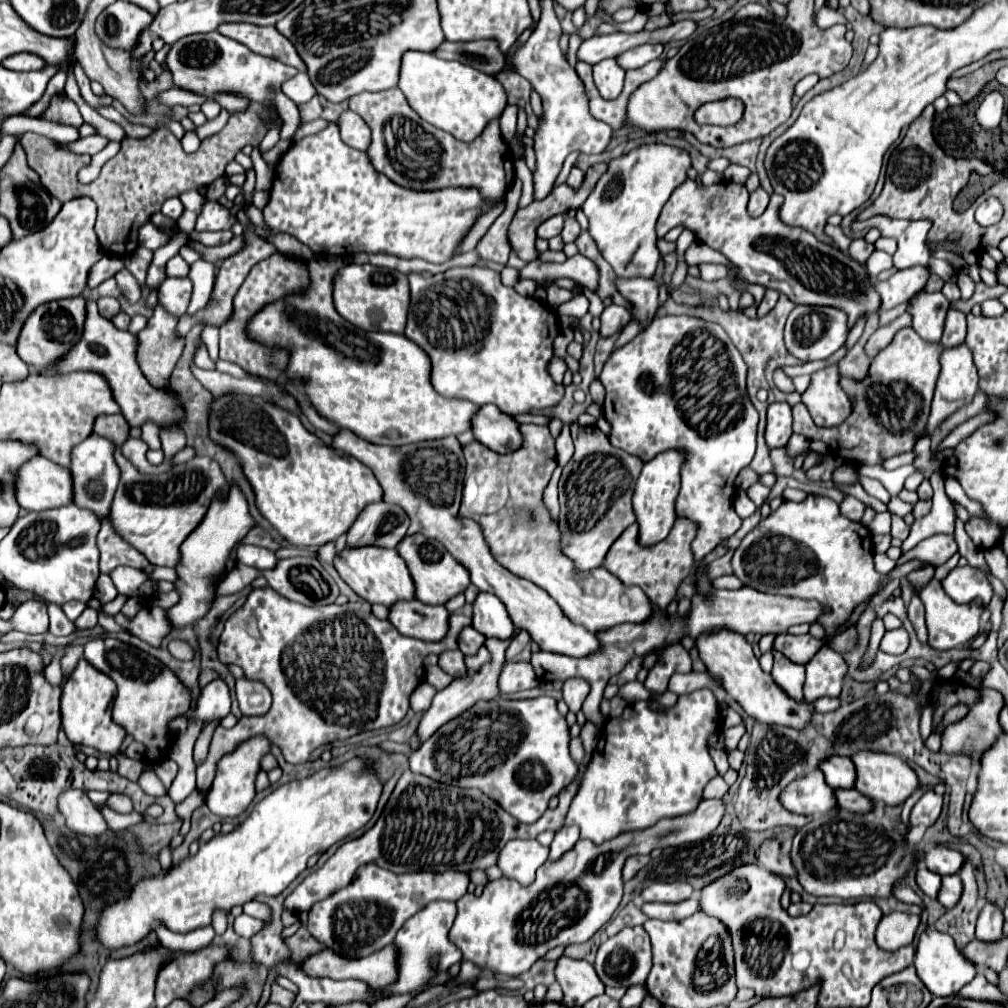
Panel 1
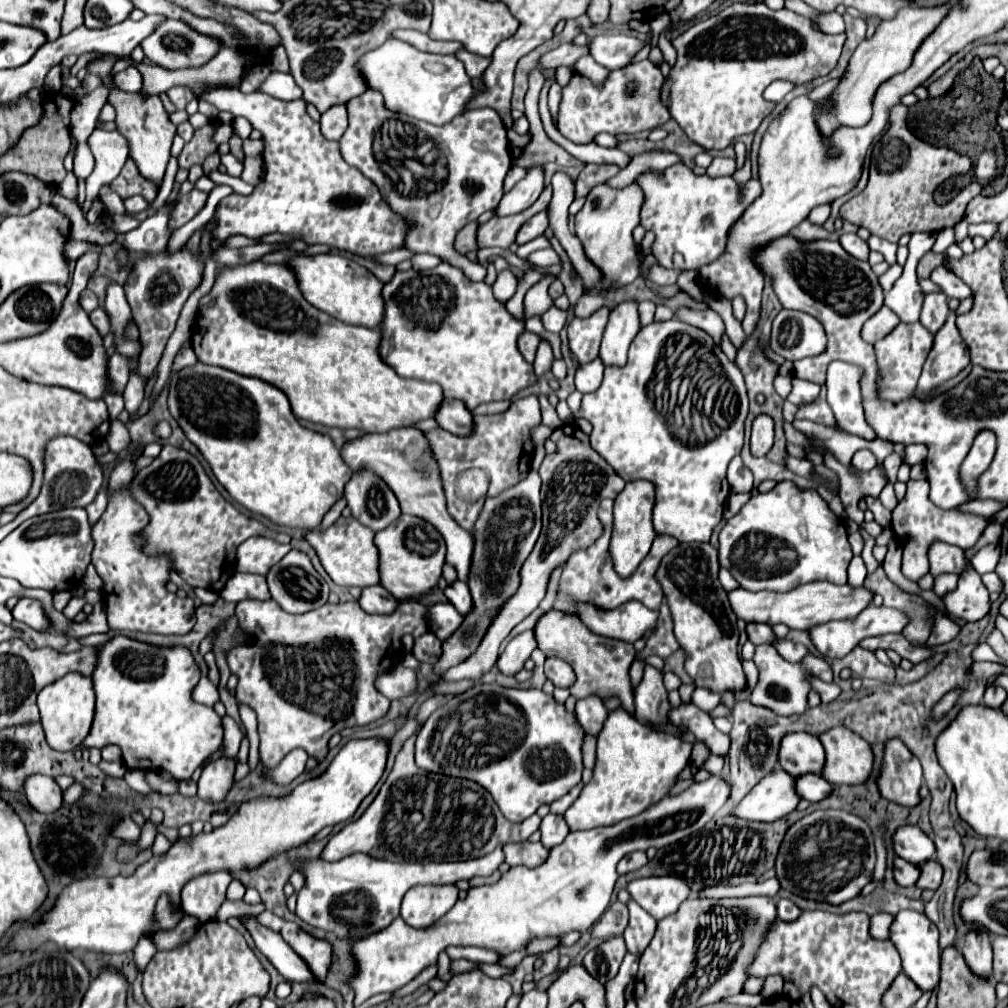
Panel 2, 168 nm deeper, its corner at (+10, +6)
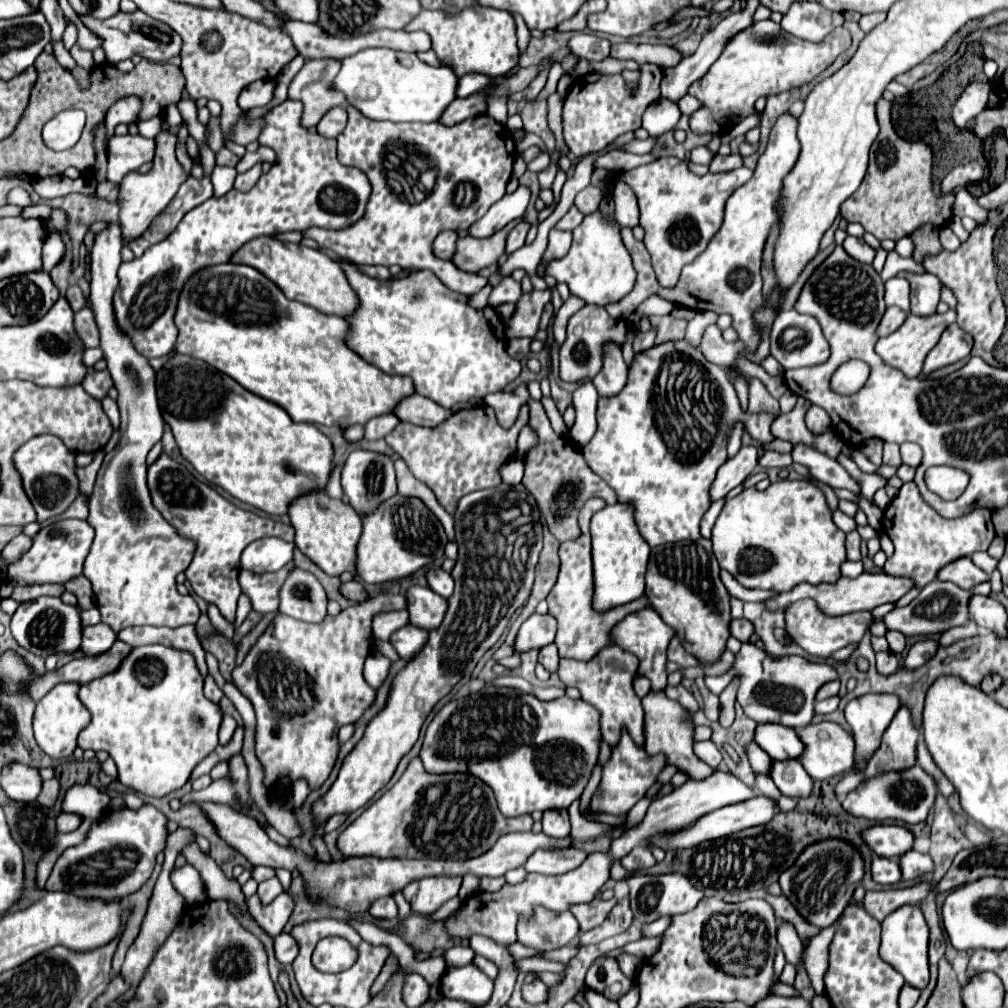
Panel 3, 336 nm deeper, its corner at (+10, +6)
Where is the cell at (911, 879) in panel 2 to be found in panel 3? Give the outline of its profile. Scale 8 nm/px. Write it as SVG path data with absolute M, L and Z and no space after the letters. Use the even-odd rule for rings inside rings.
M872 858L872 880L878 884L896 884L900 880L900 866L894 858Z

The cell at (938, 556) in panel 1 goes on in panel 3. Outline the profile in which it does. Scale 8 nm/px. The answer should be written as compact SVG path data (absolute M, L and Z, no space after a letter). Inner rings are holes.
M960 558L960 560L954 560L948 566L944 566L938 572L938 580L948 580L964 590L970 590L980 582L988 582L990 576L986 572L982 572L978 566L974 566L974 562L970 558Z

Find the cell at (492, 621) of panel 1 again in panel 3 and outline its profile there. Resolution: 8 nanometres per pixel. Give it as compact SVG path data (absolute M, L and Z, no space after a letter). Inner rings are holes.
M432 568L426 572L426 580L430 590L434 590L436 594L440 594L442 598L450 598L452 590L454 590L454 580L448 572L444 572L442 568Z

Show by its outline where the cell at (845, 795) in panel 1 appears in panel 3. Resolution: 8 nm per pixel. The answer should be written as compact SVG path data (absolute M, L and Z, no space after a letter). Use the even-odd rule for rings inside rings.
M772 760L770 778L780 788L780 792L790 798L808 796L812 792L812 778L798 760Z

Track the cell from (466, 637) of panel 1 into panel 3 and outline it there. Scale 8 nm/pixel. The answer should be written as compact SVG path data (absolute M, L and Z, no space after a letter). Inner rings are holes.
M410 586L406 590L410 624L420 626L424 630L434 630L440 626L446 614L446 600L424 586Z

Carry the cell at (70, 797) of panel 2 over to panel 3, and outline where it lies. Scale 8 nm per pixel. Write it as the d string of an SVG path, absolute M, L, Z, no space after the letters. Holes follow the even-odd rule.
M56 778L44 780L42 792L40 792L40 796L38 796L38 802L40 802L42 806L48 806L48 808L54 806L56 796L58 796L58 790L60 790L60 786L58 786L58 780L56 780Z

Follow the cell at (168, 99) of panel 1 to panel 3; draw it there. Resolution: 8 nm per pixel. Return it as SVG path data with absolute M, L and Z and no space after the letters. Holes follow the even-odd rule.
M294 100L282 102L264 116L266 128L258 142L274 148L278 162L248 192L232 188L222 198L212 196L190 210L166 240L150 246L142 258L120 266L120 282L114 292L114 316L144 358L166 356L174 350L178 336L174 310L184 282L196 270L230 260L242 244L258 236L274 236L290 230L302 232L312 226L340 230L362 218L370 196L366 174L358 168L342 166L336 158L336 140L302 128L300 116L302 104Z

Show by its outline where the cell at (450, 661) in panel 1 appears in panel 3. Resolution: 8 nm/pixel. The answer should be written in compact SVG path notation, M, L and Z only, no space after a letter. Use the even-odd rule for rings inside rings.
M406 624L390 636L390 642L398 650L400 658L410 660L426 644L426 630L412 628L412 624Z

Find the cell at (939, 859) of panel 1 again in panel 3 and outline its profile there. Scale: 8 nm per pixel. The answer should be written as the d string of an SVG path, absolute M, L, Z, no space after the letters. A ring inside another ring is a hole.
M880 824L866 828L866 832L862 832L862 840L876 856L884 858L898 858L900 854L908 852L914 844L914 836L910 830Z

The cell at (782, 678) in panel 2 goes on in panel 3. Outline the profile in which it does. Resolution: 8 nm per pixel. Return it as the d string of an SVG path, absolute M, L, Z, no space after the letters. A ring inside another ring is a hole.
M746 642L742 644L740 652L736 654L734 666L722 676L708 676L706 686L712 694L720 696L722 690L730 684L730 680L740 678L736 700L756 722L778 722L790 728L802 728L812 722L814 718L814 698L820 686L830 680L836 680L838 674L826 662L810 662L802 656L784 656L784 658L770 658L762 648Z

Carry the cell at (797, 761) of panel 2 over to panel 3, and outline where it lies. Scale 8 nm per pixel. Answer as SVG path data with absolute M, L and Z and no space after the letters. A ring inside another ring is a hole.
M766 722L758 724L754 732L756 744L768 752L772 760L788 760L788 758L800 758L802 754L802 742L796 736L794 728Z

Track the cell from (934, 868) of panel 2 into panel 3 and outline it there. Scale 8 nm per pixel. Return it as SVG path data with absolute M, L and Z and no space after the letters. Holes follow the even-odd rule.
M916 850L904 852L904 854L898 858L898 864L900 864L902 880L920 878L922 874L926 874L926 872L930 872L930 870L934 868L930 856L928 856L928 854L920 854L920 852L916 852Z

